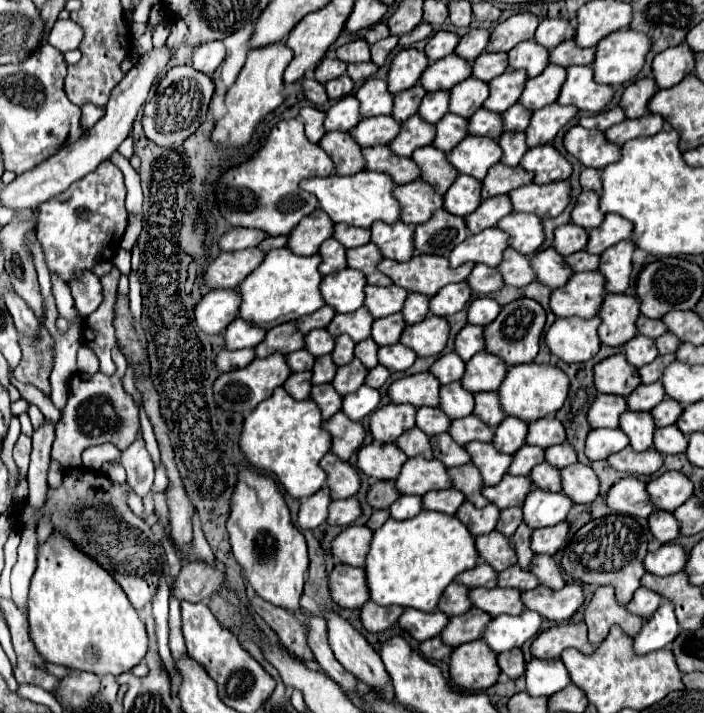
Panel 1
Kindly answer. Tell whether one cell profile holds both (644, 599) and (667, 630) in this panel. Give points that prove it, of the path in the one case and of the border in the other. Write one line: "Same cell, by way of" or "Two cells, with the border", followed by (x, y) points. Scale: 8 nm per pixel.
Two cells, with the border (645, 619), (650, 618), (650, 616), (661, 606), (661, 603), (663, 603), (664, 600)

